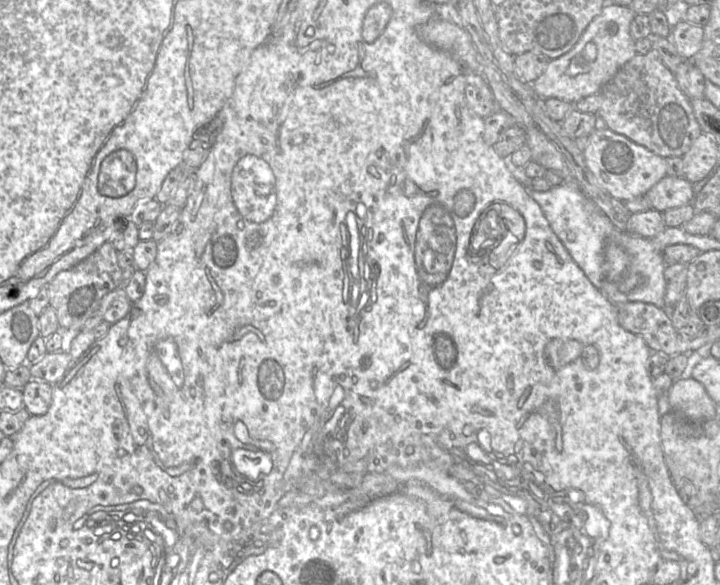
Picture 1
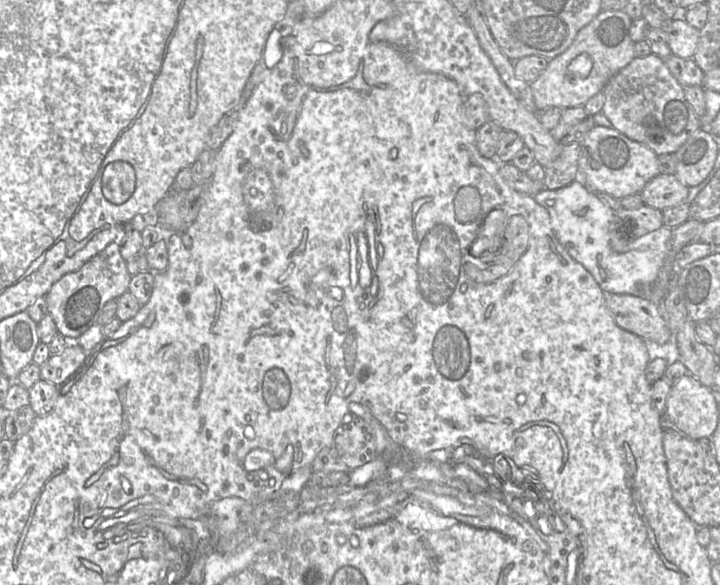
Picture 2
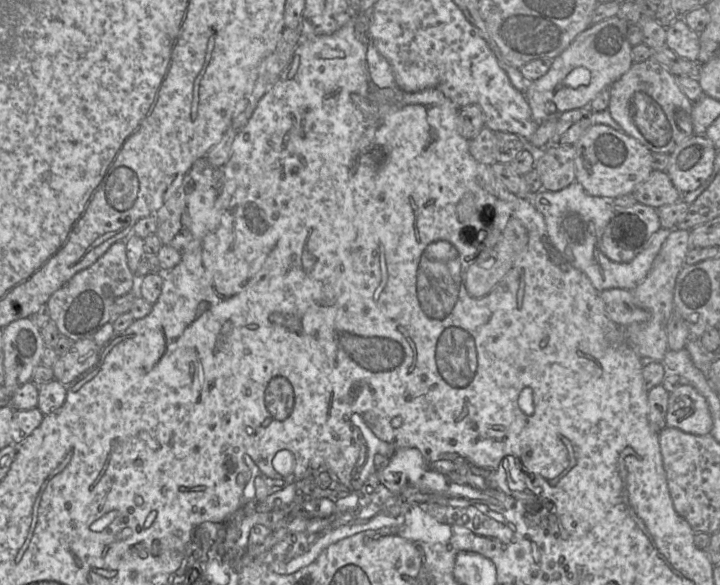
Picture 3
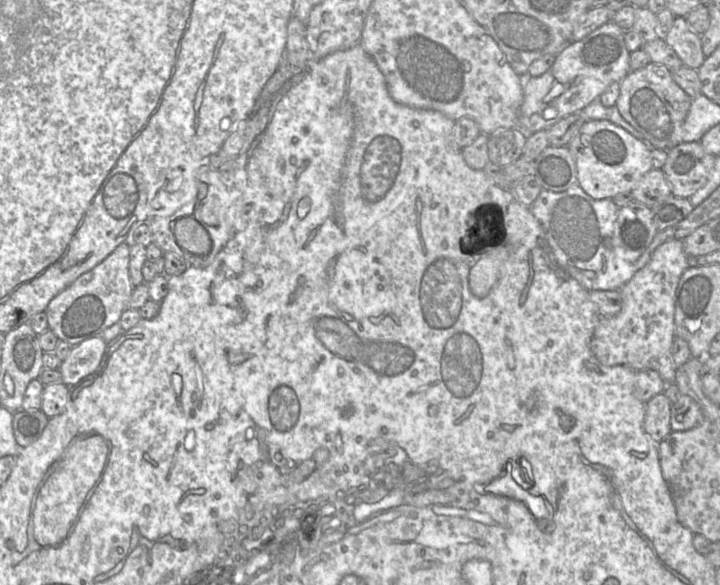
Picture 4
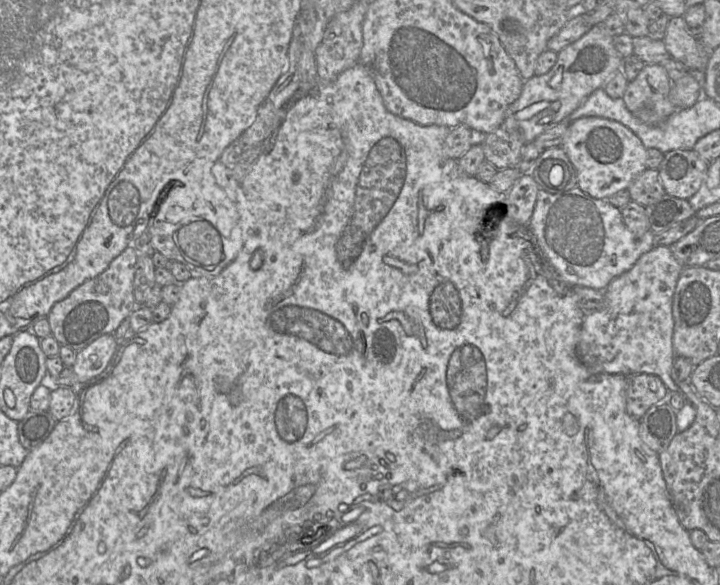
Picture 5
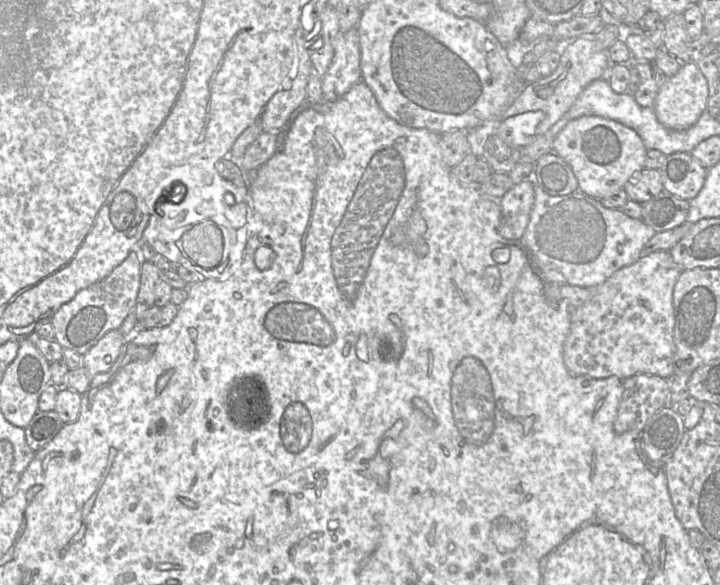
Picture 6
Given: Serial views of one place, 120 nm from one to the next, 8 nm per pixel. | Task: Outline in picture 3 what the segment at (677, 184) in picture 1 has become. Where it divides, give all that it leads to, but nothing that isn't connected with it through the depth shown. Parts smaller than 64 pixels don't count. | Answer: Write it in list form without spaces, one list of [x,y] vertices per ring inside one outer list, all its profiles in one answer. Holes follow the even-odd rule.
[[[653,170],[650,176],[634,190],[637,201],[655,209],[673,204],[683,197],[666,171]]]

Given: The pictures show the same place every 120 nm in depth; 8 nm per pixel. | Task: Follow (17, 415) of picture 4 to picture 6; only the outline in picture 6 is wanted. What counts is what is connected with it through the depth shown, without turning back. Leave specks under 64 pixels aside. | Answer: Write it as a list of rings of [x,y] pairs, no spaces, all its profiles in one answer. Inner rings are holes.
[[[38,410],[24,428],[26,442],[34,452],[38,452],[59,433],[63,425],[64,423],[54,410]]]

